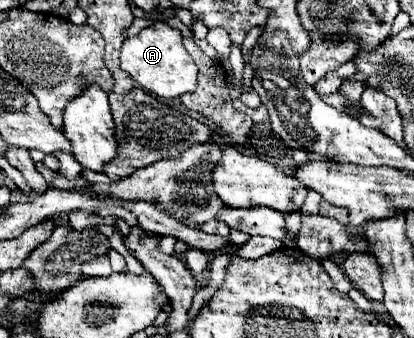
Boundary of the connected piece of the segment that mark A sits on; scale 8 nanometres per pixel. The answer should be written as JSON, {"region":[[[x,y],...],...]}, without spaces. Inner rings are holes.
{"region":[[[154,22],[138,36],[126,38],[120,50],[120,68],[128,72],[140,88],[158,98],[178,98],[196,90],[198,68],[182,46],[182,34],[170,28],[166,22]]]}

